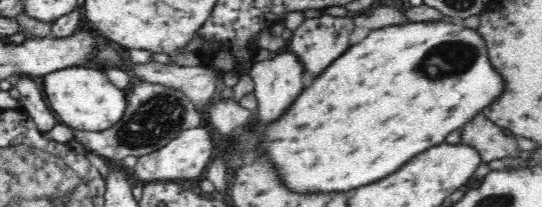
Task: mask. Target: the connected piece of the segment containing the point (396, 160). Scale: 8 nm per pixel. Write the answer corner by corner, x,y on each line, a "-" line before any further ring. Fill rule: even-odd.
454,20
394,24
373,30
363,42
351,45
297,98
283,120
271,128
263,124
259,130
267,130
267,154
279,164
293,190
351,190
393,174
413,156
445,142
451,132
497,102
505,89
505,78
493,66
485,37
477,29

